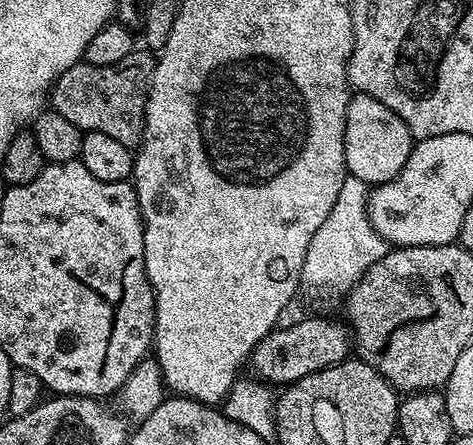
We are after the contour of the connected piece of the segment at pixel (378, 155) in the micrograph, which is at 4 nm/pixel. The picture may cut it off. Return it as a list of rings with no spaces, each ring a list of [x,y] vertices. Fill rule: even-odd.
[[[363,92],[351,95],[344,122],[344,162],[349,175],[360,178],[360,182],[368,186],[388,182],[404,170],[404,162],[408,162],[408,154],[415,143],[405,122],[392,114],[384,102],[376,102],[376,98]]]

